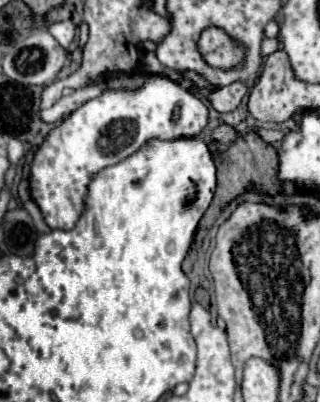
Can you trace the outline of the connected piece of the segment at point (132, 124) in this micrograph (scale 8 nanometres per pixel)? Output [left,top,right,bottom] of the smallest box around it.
[30,75,208,229]

